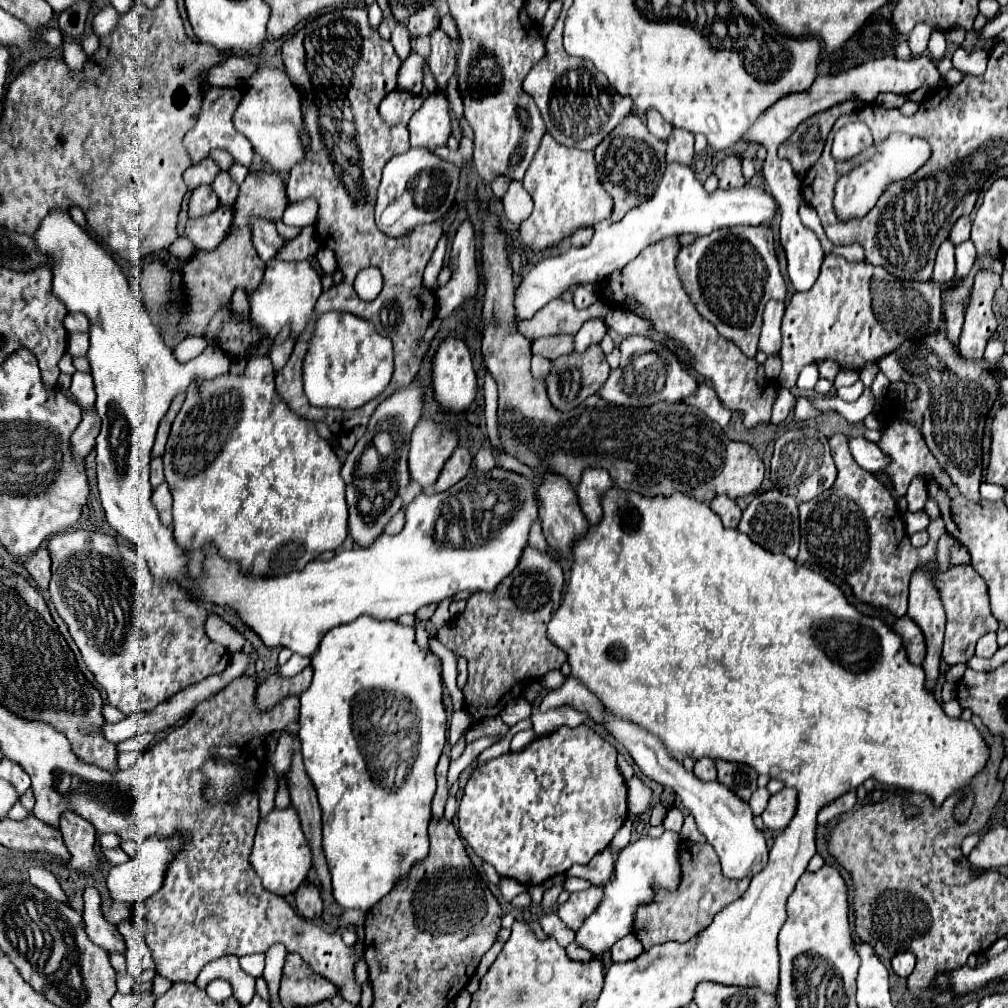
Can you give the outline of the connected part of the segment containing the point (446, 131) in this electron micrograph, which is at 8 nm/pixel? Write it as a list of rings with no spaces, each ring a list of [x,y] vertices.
[[[442,93],[428,95],[424,105],[412,115],[408,123],[410,147],[434,149],[446,145],[450,137],[450,113],[448,101]]]

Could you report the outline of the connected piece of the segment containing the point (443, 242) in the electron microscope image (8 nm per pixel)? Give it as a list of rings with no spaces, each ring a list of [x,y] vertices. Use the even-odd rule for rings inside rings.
[[[445,234],[442,235],[440,241],[438,241],[438,245],[436,245],[436,251],[434,251],[434,255],[432,255],[432,259],[428,261],[423,277],[422,283],[424,283],[424,287],[428,287],[430,291],[436,291],[437,287],[437,278],[443,267],[443,261],[446,254],[447,246],[447,236]]]

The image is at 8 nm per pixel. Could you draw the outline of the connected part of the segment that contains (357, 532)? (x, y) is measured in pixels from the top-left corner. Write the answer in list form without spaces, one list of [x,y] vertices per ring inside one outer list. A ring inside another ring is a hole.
[[[398,495],[398,497],[392,501],[392,505],[390,505],[384,513],[380,513],[380,515],[376,517],[376,521],[372,521],[370,525],[366,525],[364,521],[352,521],[352,523],[348,523],[348,531],[350,531],[350,537],[354,539],[354,545],[360,547],[360,549],[372,545],[372,543],[378,539],[378,535],[384,533],[384,527],[388,525],[388,521],[390,521],[400,509],[402,509],[402,499],[400,499],[400,495]]]

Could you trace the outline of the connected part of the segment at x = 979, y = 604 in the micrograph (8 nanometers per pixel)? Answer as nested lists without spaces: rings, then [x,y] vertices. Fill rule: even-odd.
[[[961,565],[956,569],[946,571],[946,587],[940,587],[940,599],[946,611],[946,635],[944,635],[944,647],[942,647],[942,659],[948,665],[966,663],[974,655],[976,641],[988,633],[998,629],[998,621],[994,619],[990,611],[988,601],[988,587],[984,579],[972,569],[972,565]],[[946,589],[946,591],[944,591]]]

